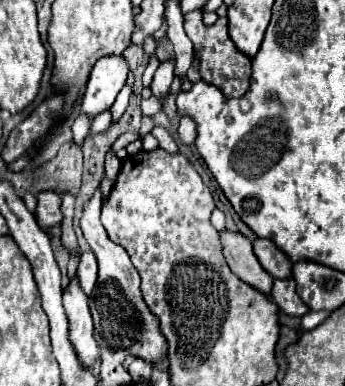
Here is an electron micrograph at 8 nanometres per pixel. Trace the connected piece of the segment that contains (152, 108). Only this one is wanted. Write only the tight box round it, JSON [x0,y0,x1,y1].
[141,95,163,115]

